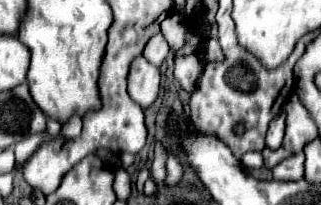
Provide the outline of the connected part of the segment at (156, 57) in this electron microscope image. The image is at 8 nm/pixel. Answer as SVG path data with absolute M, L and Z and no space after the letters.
M160 33L154 35L154 37L146 43L146 47L144 47L144 57L146 57L152 65L156 65L156 67L160 67L160 65L164 63L164 59L168 57L168 53L170 53L170 47L168 47L164 35L160 35Z

